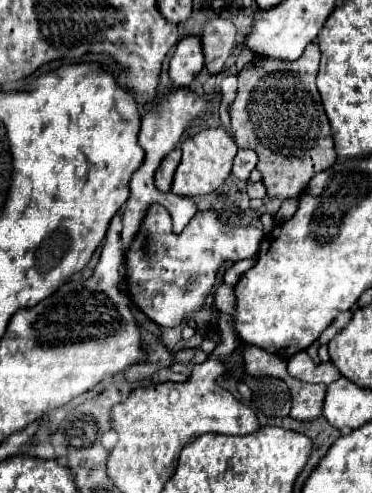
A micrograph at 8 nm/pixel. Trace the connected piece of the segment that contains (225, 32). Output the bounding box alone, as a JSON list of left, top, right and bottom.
[200,19,236,75]

